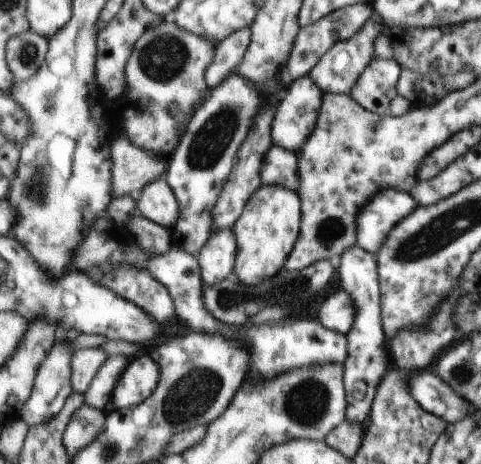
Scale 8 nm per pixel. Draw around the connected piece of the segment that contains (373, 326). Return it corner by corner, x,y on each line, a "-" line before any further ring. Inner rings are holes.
356,244
340,256
335,263
339,283
349,295
353,295
357,305
355,325
347,334
348,355
344,362
344,387
347,389
346,421
365,425
370,417
370,409
374,401
375,389
387,371
387,353
385,353
385,335
381,329
379,315
379,281
377,258

